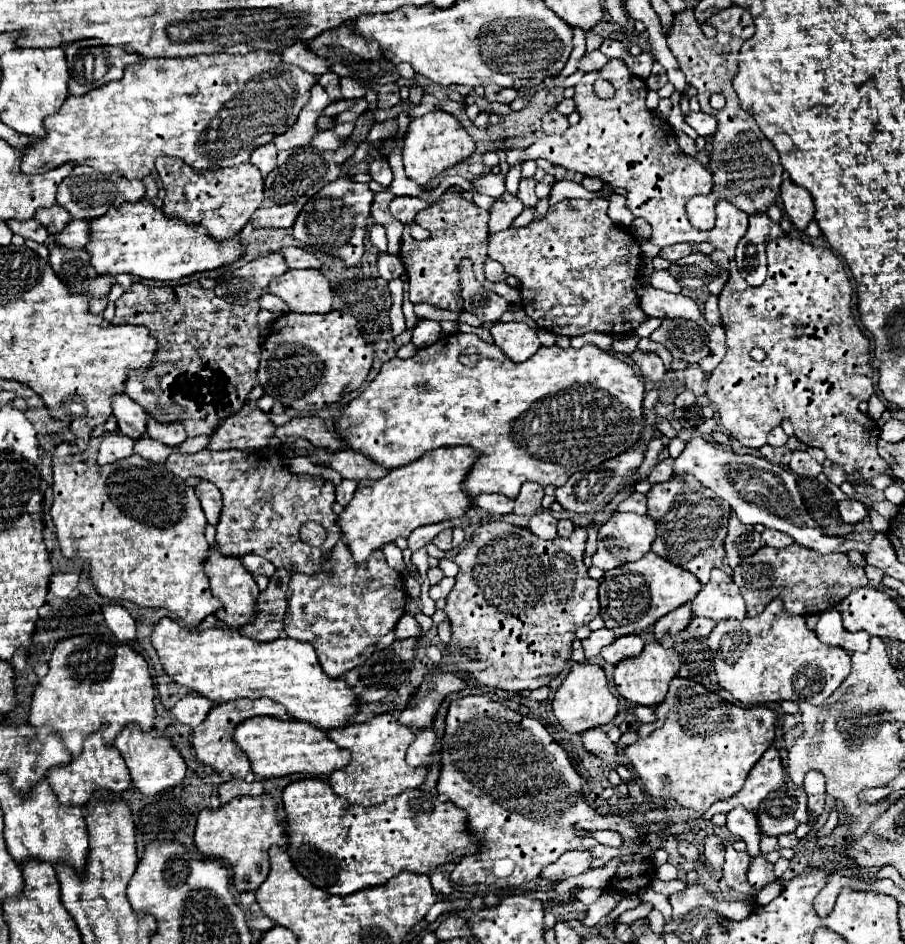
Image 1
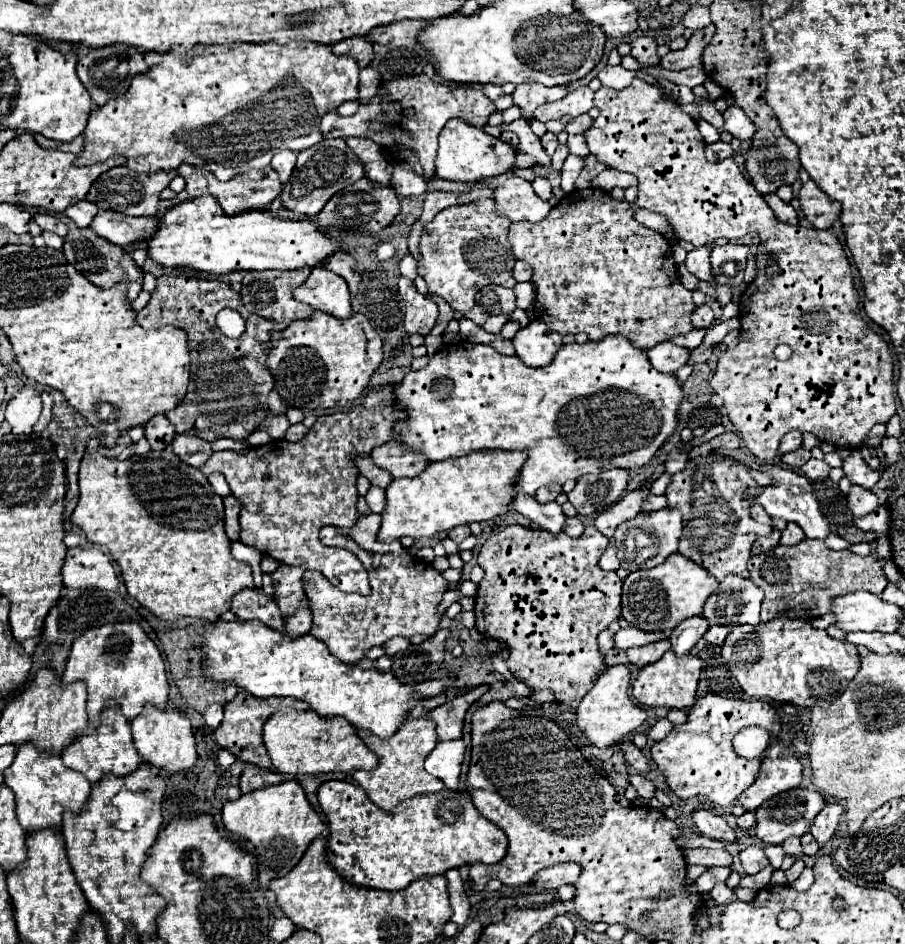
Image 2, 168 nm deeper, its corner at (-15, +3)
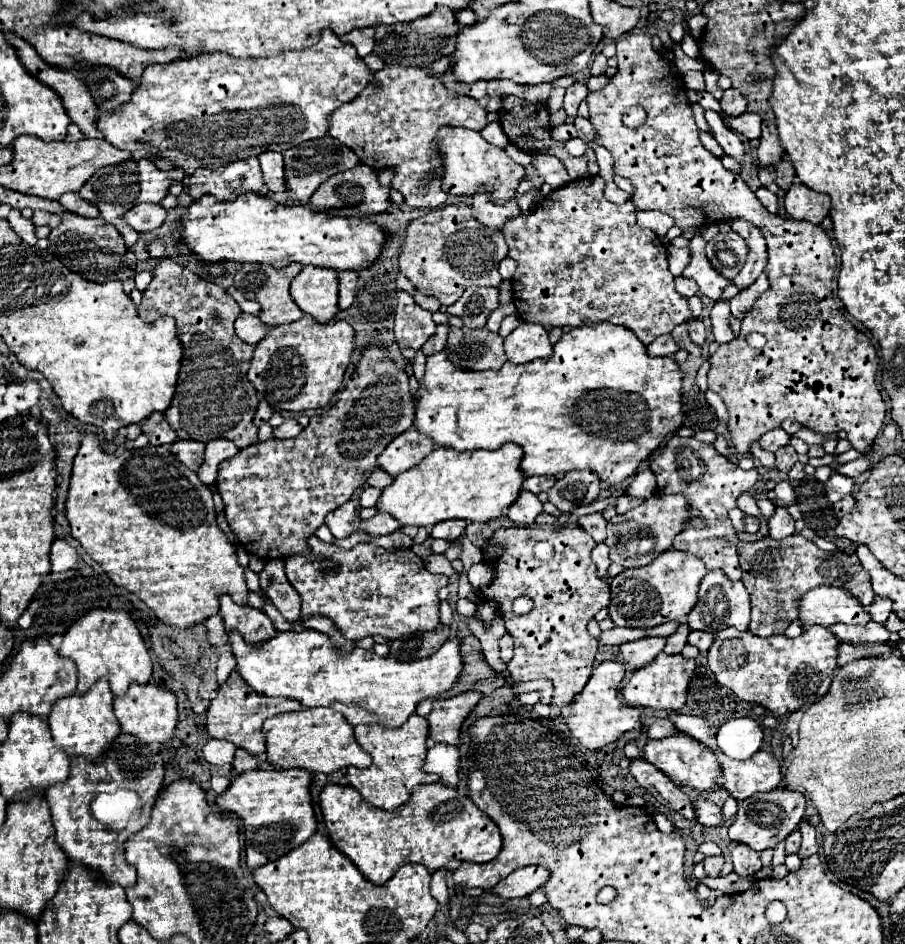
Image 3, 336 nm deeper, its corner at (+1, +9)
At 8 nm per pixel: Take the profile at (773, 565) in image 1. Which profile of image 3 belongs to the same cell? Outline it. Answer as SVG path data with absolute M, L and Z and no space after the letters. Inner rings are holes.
M792 534L780 542L770 536L744 542L738 548L740 566L744 570L742 582L750 594L752 620L748 630L756 636L772 636L782 634L794 618L798 618L800 596L810 588L828 584L828 586L846 586L862 604L870 604L874 600L872 584L868 580L868 572L864 572L856 554L846 552L824 552L812 540L806 540L800 534Z

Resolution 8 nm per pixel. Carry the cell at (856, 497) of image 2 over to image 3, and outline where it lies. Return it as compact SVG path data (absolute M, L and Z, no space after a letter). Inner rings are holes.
M832 472L830 480L826 482L826 496L830 498L830 502L838 502L844 496L852 494L854 490L854 480L848 476L842 476L838 472Z

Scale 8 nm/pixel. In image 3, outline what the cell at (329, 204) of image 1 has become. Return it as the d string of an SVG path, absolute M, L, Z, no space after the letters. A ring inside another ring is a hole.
M358 164L356 168L340 172L340 176L332 176L332 180L326 180L316 190L316 196L312 196L308 204L312 210L318 212L338 208L344 216L370 216L370 214L386 212L390 206L390 198L388 198L388 188L382 188L378 184L378 172L374 168Z

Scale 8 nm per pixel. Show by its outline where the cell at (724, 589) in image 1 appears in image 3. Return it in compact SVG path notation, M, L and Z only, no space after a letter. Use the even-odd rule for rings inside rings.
M720 570L706 572L706 576L702 578L702 584L700 584L698 602L692 608L692 612L688 614L686 624L692 630L718 632L720 628L728 628L728 626L734 626L736 630L748 630L748 622L750 622L750 596L744 588L744 584L740 580L730 580Z

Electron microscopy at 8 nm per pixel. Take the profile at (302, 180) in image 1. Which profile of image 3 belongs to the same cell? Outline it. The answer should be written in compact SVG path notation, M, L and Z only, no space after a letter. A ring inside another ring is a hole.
M332 136L308 140L308 142L284 152L284 176L286 176L284 192L288 194L288 198L294 200L294 204L306 204L322 182L326 182L330 176L334 176L338 172L354 168L358 162L360 162L358 156Z

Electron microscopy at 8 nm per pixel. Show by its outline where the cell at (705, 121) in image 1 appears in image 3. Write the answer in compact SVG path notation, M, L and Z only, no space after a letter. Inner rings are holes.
M722 112L722 118L726 120L726 124L728 124L734 132L742 134L742 136L748 138L748 140L754 140L754 138L760 136L760 124L762 124L762 118L760 118L758 114L744 112L744 114L740 114L740 116L730 116L730 114Z

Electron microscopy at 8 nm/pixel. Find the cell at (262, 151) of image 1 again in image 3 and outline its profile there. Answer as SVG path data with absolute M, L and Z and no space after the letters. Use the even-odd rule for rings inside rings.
M262 152L258 156L262 172L264 172L264 184L272 192L284 190L284 162L280 152Z

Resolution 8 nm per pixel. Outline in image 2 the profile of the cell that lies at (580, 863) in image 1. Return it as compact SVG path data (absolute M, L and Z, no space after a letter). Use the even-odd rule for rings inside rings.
M566 862L566 864L556 864L556 866L540 870L532 878L532 884L538 890L548 892L548 890L558 890L564 884L574 884L578 876L580 876L580 866L574 862Z

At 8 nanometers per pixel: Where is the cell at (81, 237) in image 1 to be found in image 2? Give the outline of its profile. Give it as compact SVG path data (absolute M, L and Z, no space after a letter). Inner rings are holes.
M98 212L94 218L92 230L102 238L110 240L118 246L128 246L128 242L136 242L140 238L152 238L156 234L156 218L154 216L124 216L120 212Z

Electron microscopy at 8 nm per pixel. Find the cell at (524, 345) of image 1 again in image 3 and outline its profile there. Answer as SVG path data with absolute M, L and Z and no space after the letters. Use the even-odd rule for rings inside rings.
M522 322L504 338L504 352L510 362L526 364L536 358L548 358L552 354L552 344L548 342L548 332L544 326Z

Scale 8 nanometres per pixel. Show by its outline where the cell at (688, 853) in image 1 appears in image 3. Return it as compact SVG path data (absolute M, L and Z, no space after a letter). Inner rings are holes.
M718 854L718 856L706 856L704 858L704 868L706 868L708 876L718 876L722 864L724 864L724 856L722 854Z

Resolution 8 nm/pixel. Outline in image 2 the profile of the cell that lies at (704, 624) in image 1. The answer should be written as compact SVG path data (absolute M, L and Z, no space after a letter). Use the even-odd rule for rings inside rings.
M710 626L710 630L704 634L704 640L712 646L722 646L728 634L730 634L728 626Z

